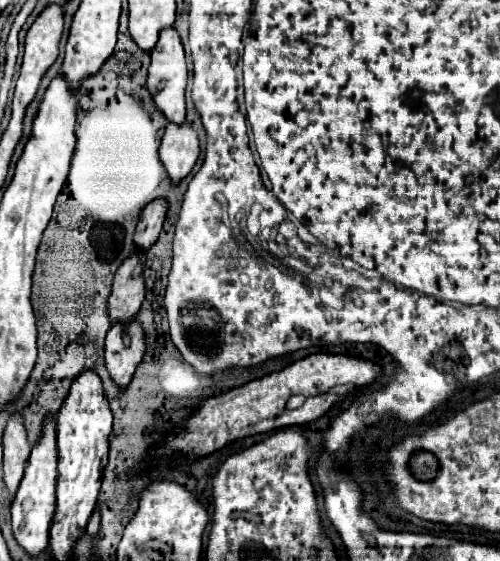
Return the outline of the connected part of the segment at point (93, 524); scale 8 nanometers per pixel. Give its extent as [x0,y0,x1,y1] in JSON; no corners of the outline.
[84,506,100,538]

